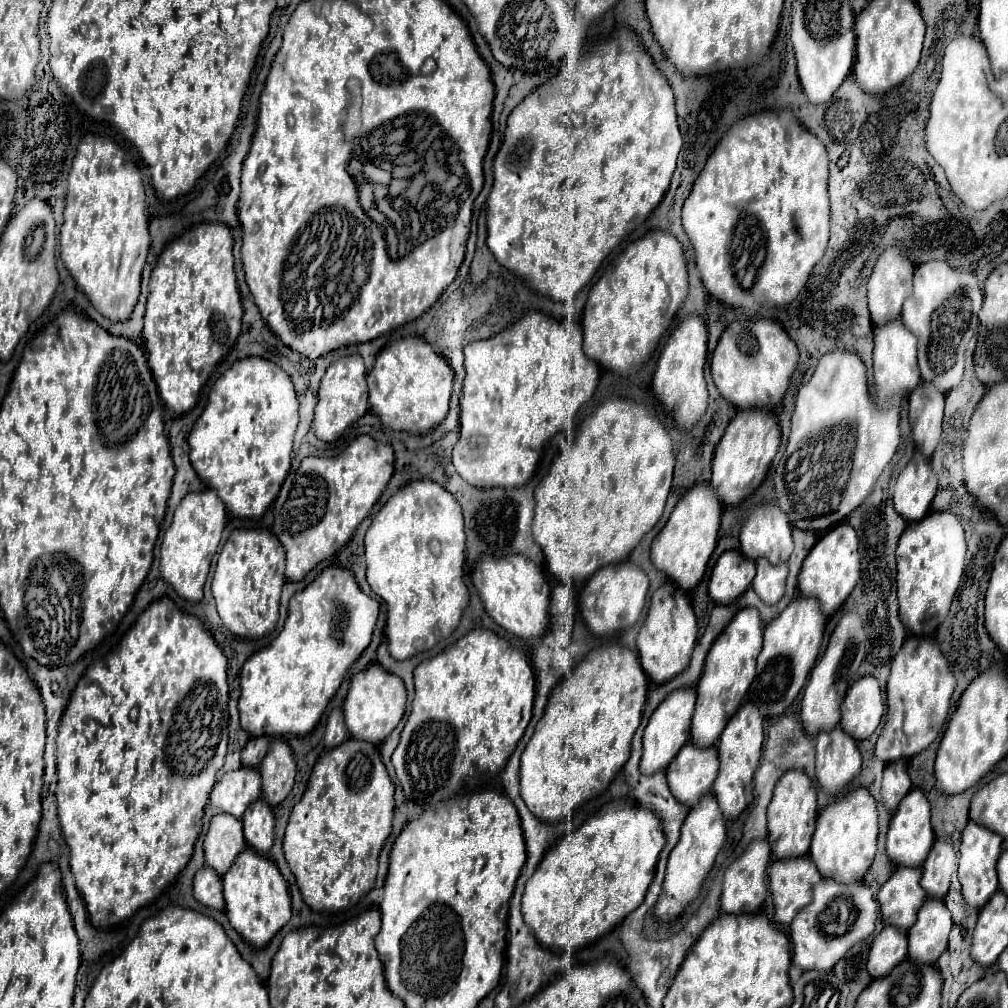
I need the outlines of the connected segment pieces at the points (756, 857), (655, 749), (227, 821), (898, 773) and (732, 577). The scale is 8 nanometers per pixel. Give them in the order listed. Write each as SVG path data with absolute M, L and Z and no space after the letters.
M753 840L745 852L735 860L723 874L723 886L721 886L721 910L729 914L745 914L745 912L757 912L761 904L767 898L767 880L765 880L765 868L771 862L771 850L767 840Z
M679 688L671 692L651 714L649 724L643 732L643 758L641 758L641 772L653 774L657 770L665 770L669 760L677 754L677 750L687 742L691 730L691 714L695 706L695 688Z
M225 812L213 816L203 848L207 866L217 870L217 874L225 874L233 864L233 858L245 848L241 820Z
M897 760L885 766L881 780L881 798L889 812L895 812L901 798L911 790L911 780L907 776L905 760Z
M727 550L719 556L709 578L709 596L715 602L733 602L741 596L755 576L755 562L739 550Z

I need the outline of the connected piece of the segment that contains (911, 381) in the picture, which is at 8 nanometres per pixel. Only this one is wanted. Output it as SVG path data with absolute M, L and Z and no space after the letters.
M895 318L883 326L875 326L873 336L875 336L873 370L875 370L875 388L879 398L887 400L895 394L911 392L921 382L917 368L917 338L909 330L905 330L901 318Z

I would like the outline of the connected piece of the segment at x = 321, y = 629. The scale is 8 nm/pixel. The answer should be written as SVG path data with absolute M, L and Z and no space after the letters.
M327 566L289 602L289 616L279 636L249 656L241 668L241 726L251 736L305 736L323 716L349 666L369 646L379 604L365 596L355 574Z

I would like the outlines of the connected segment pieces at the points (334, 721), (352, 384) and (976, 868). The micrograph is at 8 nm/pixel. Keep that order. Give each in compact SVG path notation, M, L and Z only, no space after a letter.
M339 708L331 710L331 714L327 716L327 724L325 724L325 746L327 748L333 748L333 746L339 746L343 740L347 740L349 734L347 734L347 728L345 728L345 718L343 718L343 712Z
M349 354L349 356L341 356L339 360L331 362L331 366L325 372L325 376L321 378L319 402L315 406L313 430L315 430L317 438L323 440L323 442L337 440L343 434L343 430L351 422L359 420L367 410L369 410L369 398L367 398L367 382L365 382L363 358L359 354Z
M969 822L965 826L965 830L961 834L961 848L959 848L959 858L957 858L957 866L959 866L957 876L959 876L959 882L963 886L963 890L961 890L963 900L969 906L981 908L995 894L995 890L999 888L995 864L997 864L997 858L1001 854L1001 842L1003 842L1003 838L999 834L993 834L983 824Z

